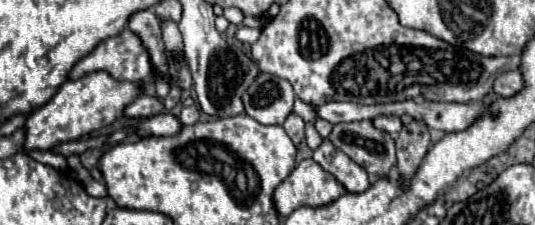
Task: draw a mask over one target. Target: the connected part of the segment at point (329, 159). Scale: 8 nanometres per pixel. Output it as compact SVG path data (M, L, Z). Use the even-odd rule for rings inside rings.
M323 141L321 147L313 151L313 161L317 161L327 173L331 173L345 187L347 193L363 193L371 185L367 173L345 153L333 147L331 141Z

